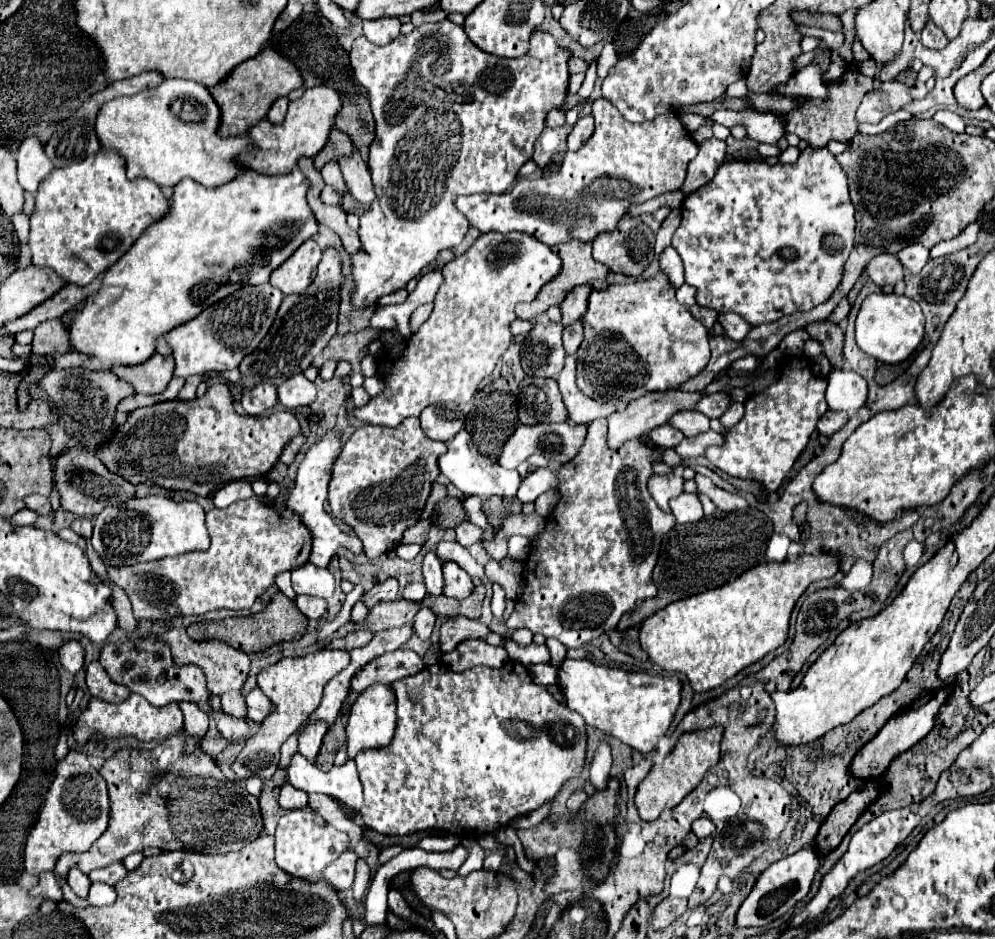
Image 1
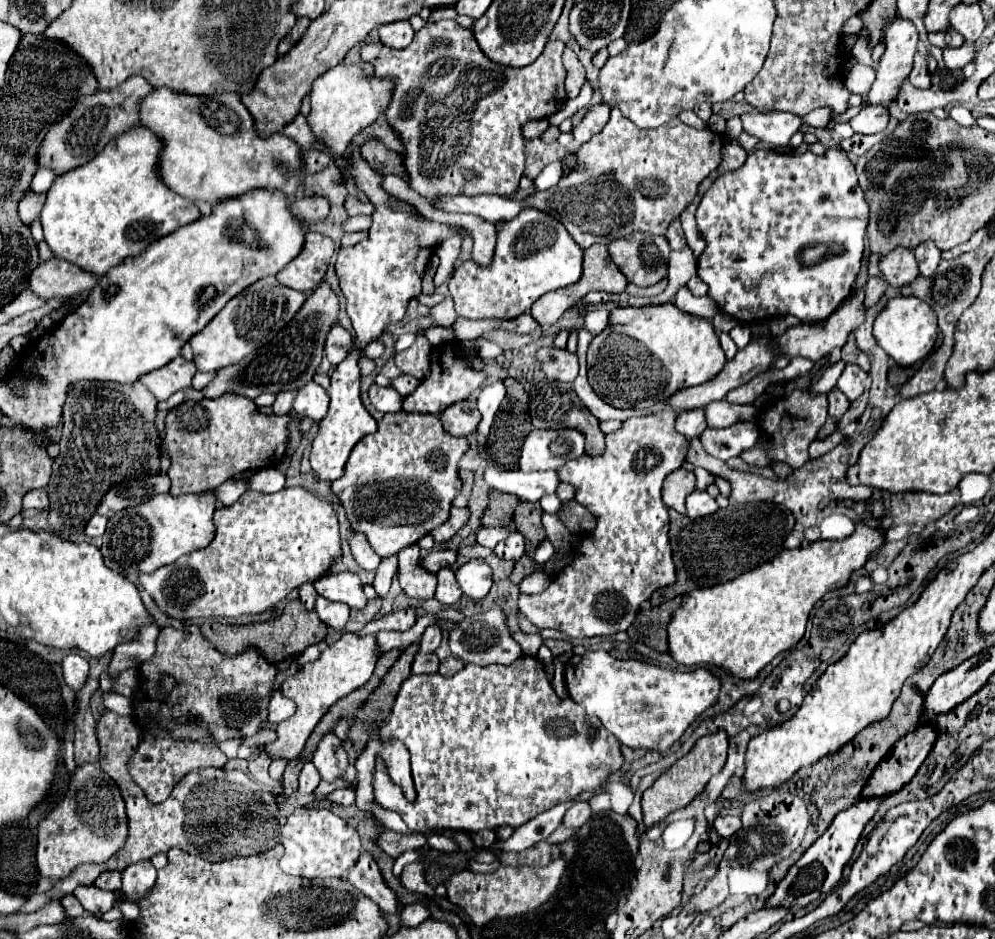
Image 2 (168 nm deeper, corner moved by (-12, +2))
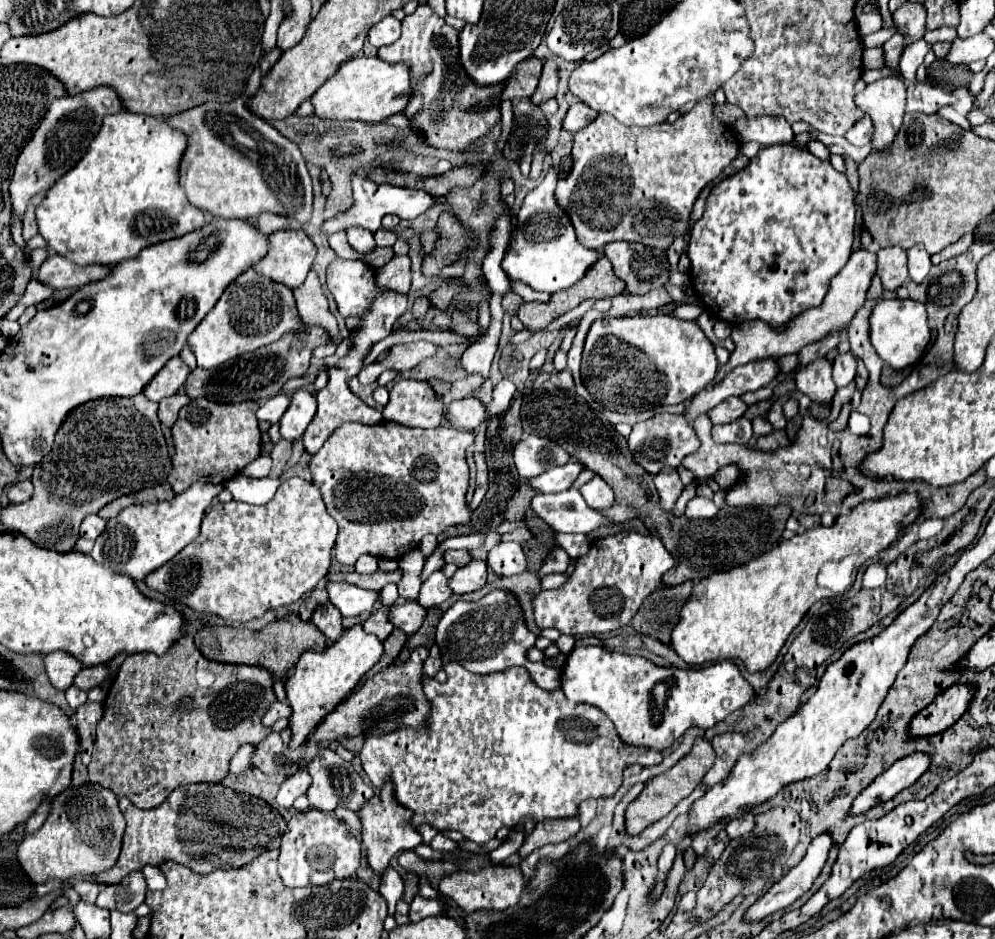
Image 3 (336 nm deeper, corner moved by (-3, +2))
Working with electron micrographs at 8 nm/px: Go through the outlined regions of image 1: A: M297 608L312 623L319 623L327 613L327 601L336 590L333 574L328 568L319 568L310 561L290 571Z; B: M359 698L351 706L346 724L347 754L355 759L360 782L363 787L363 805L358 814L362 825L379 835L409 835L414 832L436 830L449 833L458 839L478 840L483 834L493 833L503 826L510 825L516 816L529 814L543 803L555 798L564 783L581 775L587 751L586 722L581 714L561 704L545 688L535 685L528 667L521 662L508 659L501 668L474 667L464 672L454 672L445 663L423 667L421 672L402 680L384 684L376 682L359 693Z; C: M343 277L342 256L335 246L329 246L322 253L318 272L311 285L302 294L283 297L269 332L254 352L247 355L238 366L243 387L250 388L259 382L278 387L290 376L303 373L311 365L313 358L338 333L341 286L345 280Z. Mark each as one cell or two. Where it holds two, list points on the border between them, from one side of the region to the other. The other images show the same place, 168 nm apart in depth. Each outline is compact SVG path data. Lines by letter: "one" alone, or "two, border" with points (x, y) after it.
A: two, border (296, 595), (307, 594), (325, 599)
B: two, border (392, 684), (397, 718), (392, 738), (381, 747), (361, 749), (355, 758)
C: one

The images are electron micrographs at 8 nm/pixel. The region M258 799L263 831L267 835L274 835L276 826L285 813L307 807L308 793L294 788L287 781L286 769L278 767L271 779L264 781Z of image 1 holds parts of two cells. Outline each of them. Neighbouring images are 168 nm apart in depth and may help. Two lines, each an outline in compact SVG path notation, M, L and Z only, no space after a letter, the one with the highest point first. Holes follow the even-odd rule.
M278 767L271 779L264 781L261 795L258 797L260 814L263 819L263 831L267 835L274 835L279 820L285 813L288 813L288 810L281 809L281 806L277 804L281 785L286 780L286 769Z
M289 781L281 785L277 804L284 810L296 810L306 808L308 803L308 793L294 788Z

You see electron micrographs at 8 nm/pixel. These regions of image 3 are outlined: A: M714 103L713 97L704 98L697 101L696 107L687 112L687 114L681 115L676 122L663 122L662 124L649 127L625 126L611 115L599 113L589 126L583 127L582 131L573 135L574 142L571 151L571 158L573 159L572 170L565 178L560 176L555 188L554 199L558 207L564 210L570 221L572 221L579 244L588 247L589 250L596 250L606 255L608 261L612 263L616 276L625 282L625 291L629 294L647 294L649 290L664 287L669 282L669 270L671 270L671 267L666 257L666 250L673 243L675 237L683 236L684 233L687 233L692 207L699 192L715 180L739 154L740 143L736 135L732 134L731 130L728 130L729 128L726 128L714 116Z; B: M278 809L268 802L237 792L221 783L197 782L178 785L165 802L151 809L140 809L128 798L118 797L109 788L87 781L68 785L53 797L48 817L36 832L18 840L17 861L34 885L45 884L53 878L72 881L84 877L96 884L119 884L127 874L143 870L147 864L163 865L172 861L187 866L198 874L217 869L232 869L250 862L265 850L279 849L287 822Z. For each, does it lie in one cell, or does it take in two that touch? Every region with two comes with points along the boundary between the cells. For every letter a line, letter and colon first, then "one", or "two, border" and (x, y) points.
A: two, border (602, 251), (602, 248), (610, 241), (616, 240), (638, 241), (665, 251)
B: two, border (119, 797), (117, 804), (126, 825), (118, 856), (110, 868), (93, 875), (83, 876)

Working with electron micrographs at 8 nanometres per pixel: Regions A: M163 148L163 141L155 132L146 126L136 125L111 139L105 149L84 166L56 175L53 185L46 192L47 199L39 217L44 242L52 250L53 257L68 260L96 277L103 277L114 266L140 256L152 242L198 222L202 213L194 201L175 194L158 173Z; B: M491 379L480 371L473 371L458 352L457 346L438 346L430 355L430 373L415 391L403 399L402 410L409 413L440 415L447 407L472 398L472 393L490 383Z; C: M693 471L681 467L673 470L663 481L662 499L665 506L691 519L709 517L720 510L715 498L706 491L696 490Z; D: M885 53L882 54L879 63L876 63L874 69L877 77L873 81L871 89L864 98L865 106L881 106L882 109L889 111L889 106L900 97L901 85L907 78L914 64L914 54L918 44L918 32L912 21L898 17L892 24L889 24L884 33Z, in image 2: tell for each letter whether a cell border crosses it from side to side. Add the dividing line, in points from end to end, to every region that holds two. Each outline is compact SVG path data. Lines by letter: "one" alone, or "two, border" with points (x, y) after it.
A: one
B: one
C: two, border (695, 490), (685, 499), (686, 514)
D: one

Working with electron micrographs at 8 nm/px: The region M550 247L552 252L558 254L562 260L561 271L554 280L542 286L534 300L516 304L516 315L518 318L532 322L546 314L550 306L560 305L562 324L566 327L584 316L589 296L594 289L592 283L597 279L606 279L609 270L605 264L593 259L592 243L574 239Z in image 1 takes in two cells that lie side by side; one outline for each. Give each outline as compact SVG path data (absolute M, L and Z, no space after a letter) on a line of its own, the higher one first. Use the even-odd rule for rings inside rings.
M574 239L550 247L552 252L558 254L562 260L561 271L555 276L554 280L550 280L548 284L542 286L541 291L538 292L534 300L516 304L518 318L532 322L546 314L550 306L560 305L571 288L578 286L578 284L593 283L597 279L606 279L608 275L607 266L593 259L592 243Z
M592 283L578 284L565 295L560 304L563 327L570 326L570 324L584 316L593 289Z

